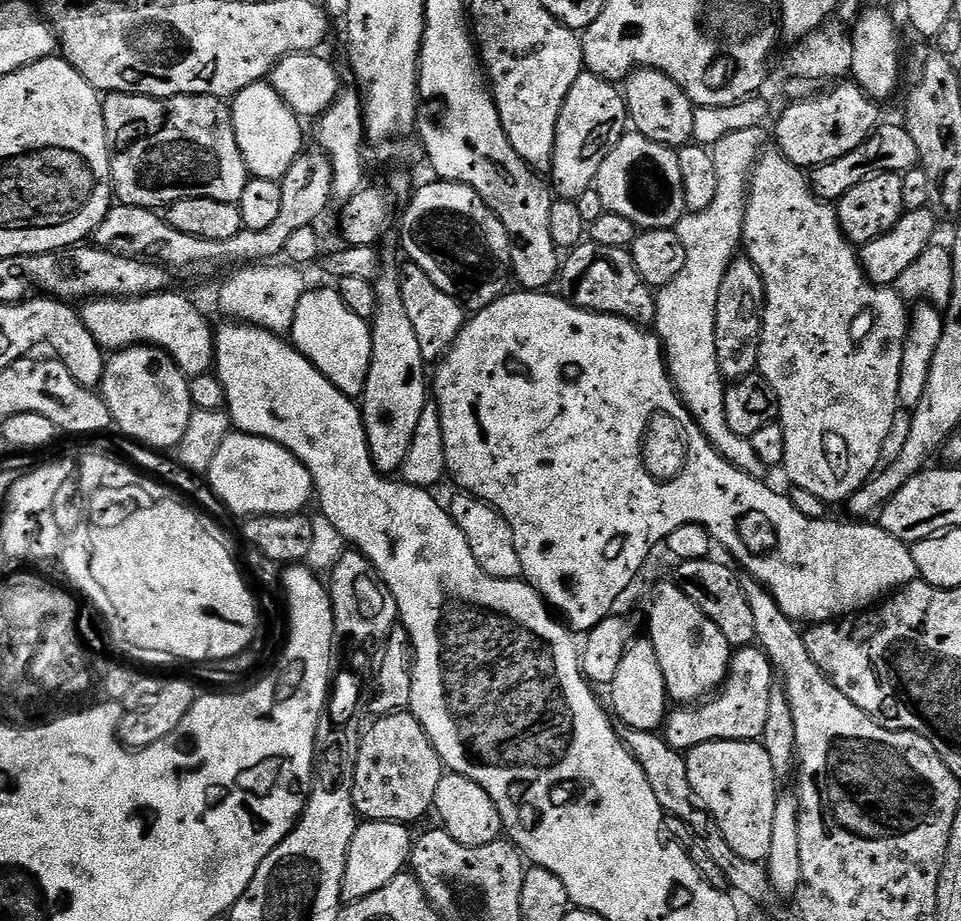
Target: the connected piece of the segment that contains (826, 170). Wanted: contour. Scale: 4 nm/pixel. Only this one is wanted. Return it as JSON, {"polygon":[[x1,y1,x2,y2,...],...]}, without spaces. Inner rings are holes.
{"polygon":[[881,123,862,142,862,146,854,146,850,154,842,154,842,158,834,158,834,162,819,164,817,168,807,173,808,184,813,194,820,200,839,202,858,182,866,178,876,176,879,172,906,173,920,163,918,146,914,146,914,138,910,138,907,128,903,123,896,124]]}

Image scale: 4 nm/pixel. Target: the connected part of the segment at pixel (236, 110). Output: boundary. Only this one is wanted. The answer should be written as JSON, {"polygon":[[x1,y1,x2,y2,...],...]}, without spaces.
{"polygon":[[268,82,246,86,237,96,231,97,230,107,234,134,238,138,238,150,242,150,242,158,246,162,249,173,258,179,283,180,286,170,290,170,290,166,306,148,304,128,300,125,303,124,301,117,293,114,290,106,286,106,286,102,282,102,278,90,274,90,271,83]]}

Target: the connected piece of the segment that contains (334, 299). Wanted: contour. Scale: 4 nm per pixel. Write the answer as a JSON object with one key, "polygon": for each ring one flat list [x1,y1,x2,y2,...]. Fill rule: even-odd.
{"polygon":[[309,287,298,310,290,333,294,347,331,382,339,392,360,398,364,395,366,378,370,374,372,357,372,329,369,321,358,318,342,302,339,291,332,288]]}

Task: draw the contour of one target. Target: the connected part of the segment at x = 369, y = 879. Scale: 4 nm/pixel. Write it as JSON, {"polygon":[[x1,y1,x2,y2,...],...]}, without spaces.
{"polygon":[[369,820,357,823,354,838,350,838,350,850,346,854,346,870,342,874,340,899,345,905,370,898,374,890,382,890,386,882,405,871,414,843,413,833,408,833,408,830,410,828,407,823,394,821]]}

